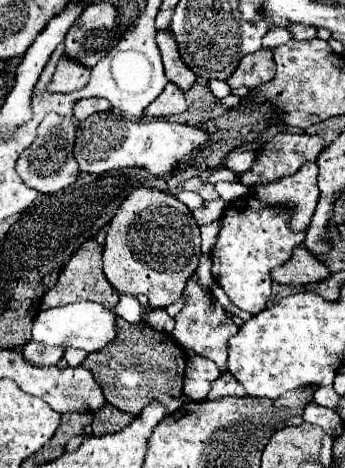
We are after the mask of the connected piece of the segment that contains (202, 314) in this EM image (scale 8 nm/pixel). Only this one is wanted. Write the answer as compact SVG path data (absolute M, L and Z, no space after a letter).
M192 276L186 282L184 294L188 296L186 306L176 314L176 328L172 332L174 340L184 348L184 350L194 350L198 356L210 358L218 364L220 372L226 370L226 356L228 356L228 340L238 334L238 326L230 320L230 316L224 312L224 308L218 304L214 294L210 290L204 290L198 282L196 276Z

